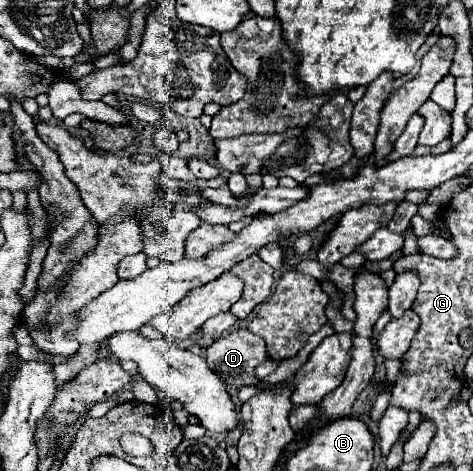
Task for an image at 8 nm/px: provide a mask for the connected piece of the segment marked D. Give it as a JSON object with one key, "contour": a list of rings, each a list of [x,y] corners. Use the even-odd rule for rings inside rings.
{"contour":[[[239,329],[219,337],[207,349],[205,359],[209,369],[217,373],[227,387],[241,389],[257,381],[253,369],[267,359],[265,341],[249,329]]]}

